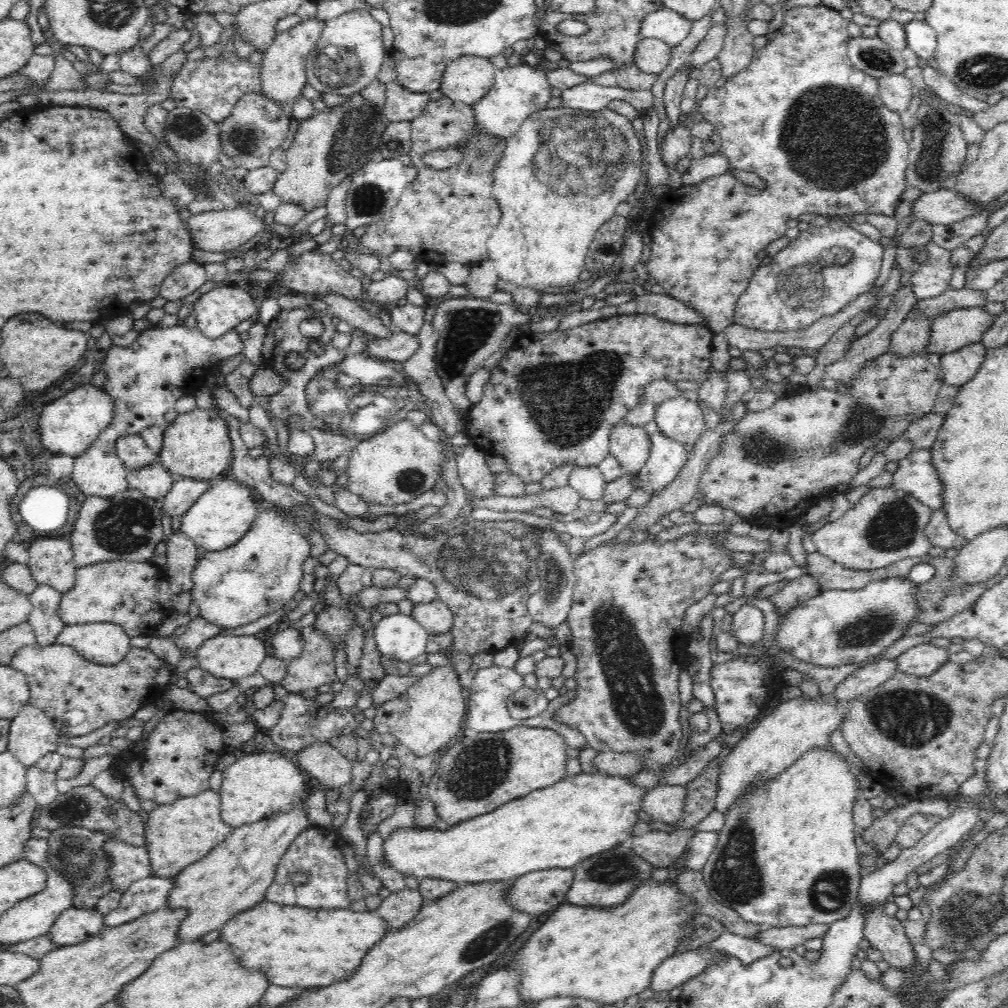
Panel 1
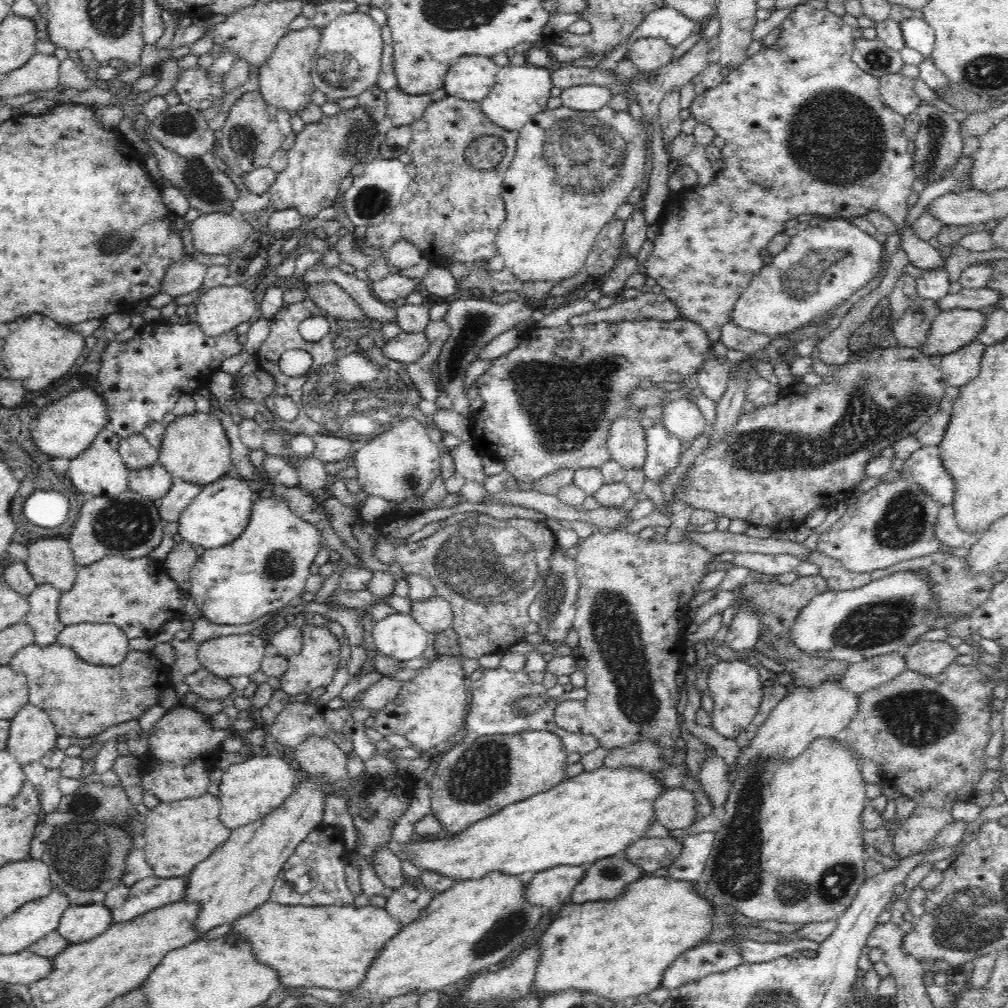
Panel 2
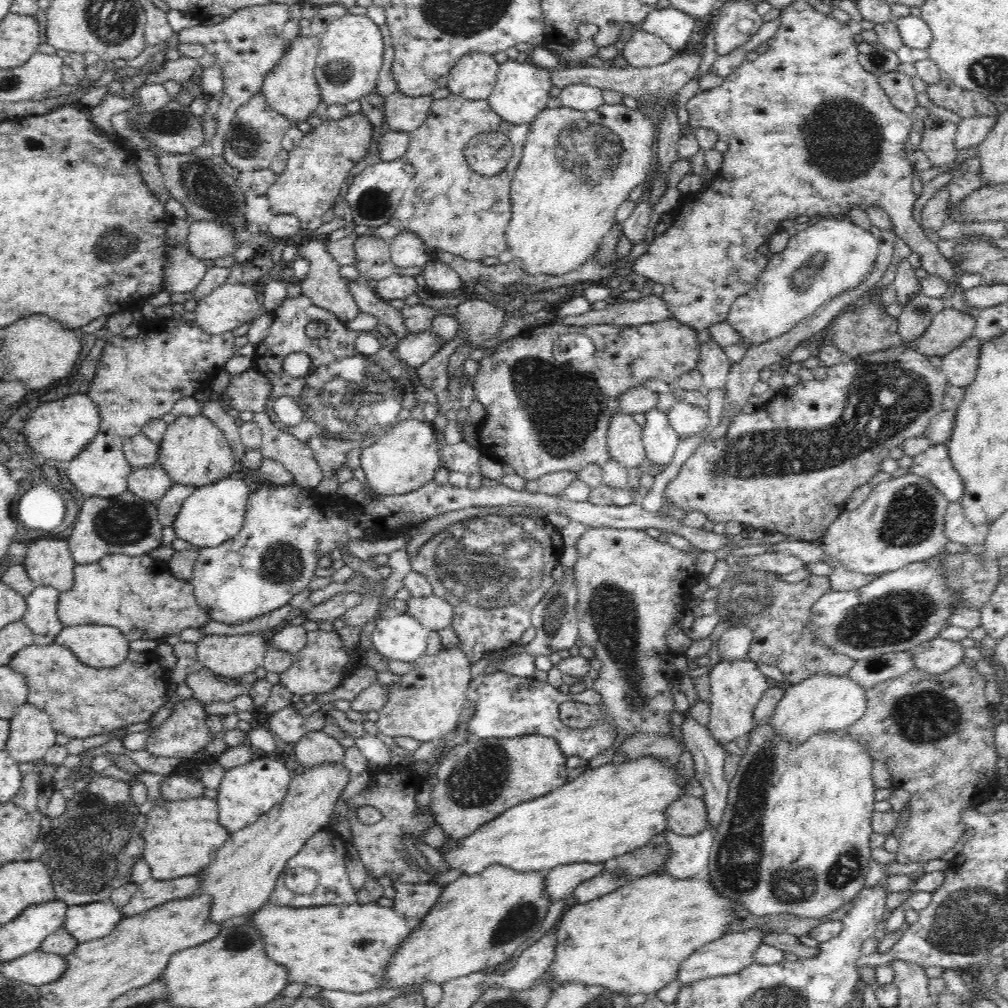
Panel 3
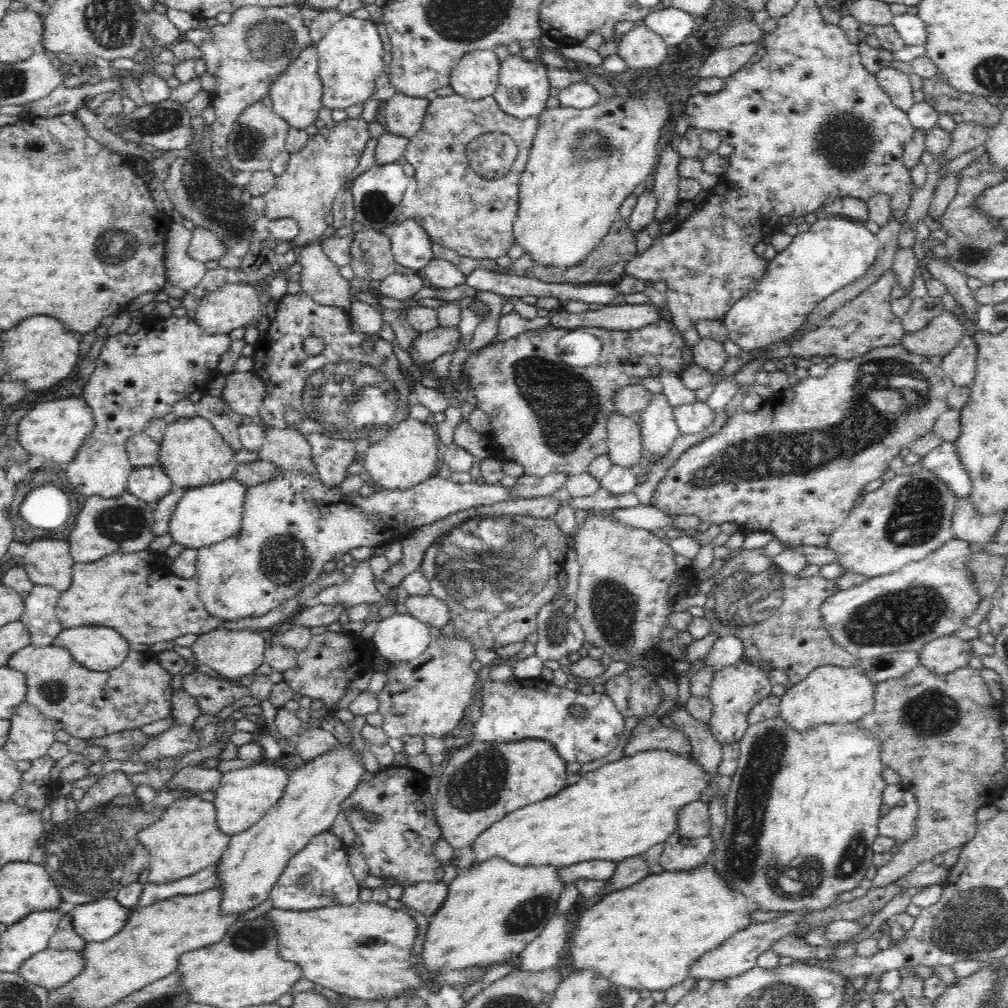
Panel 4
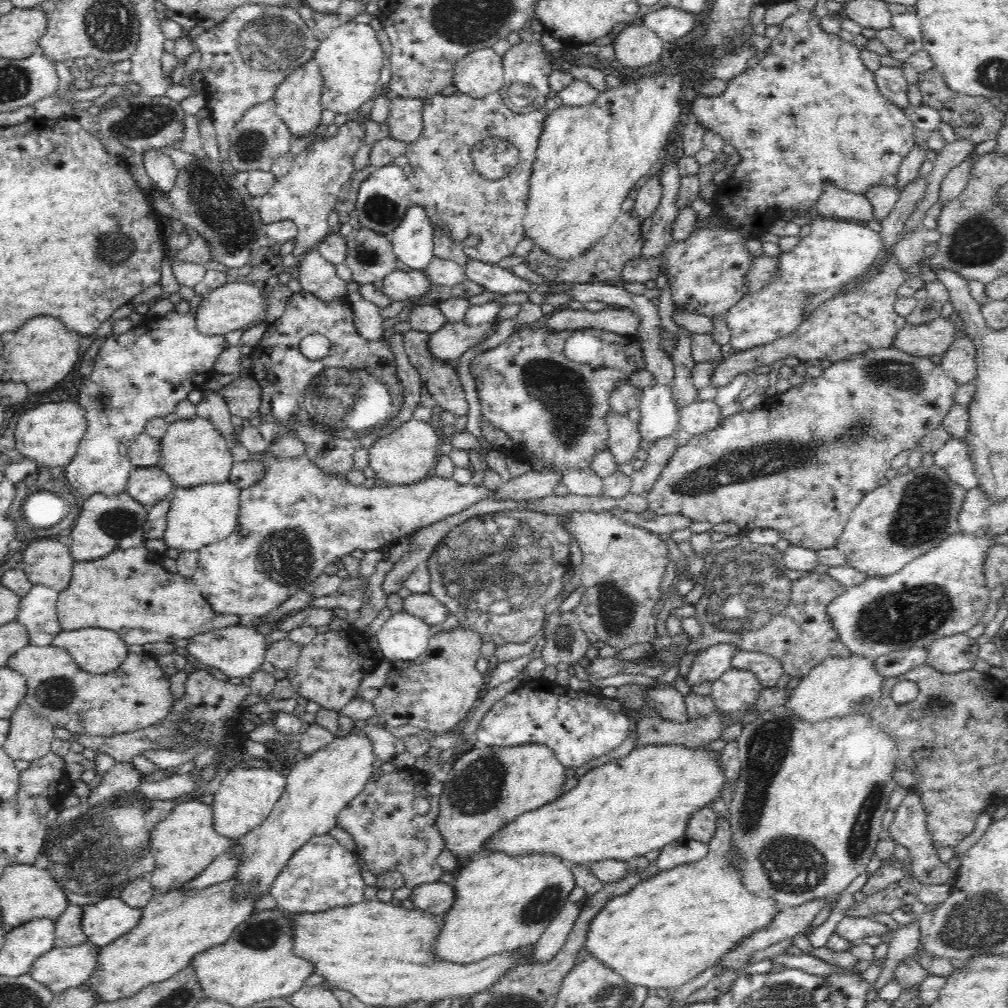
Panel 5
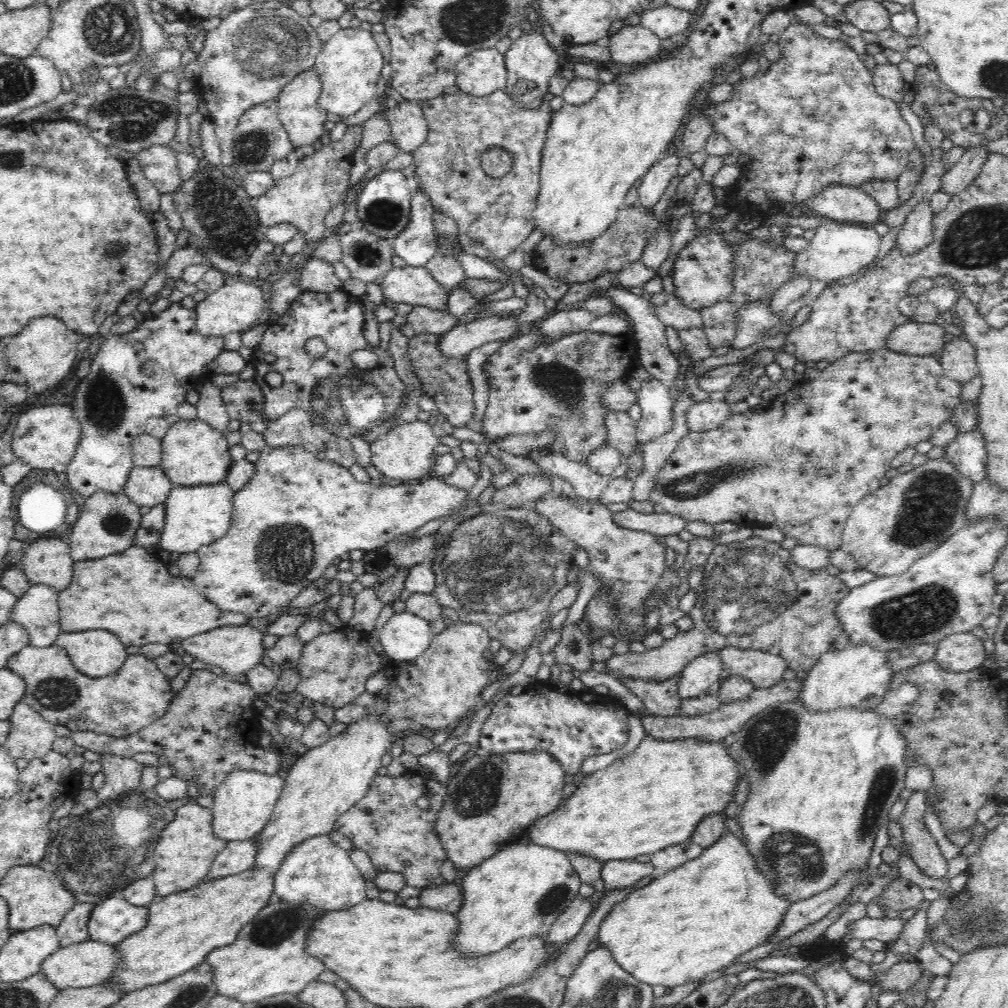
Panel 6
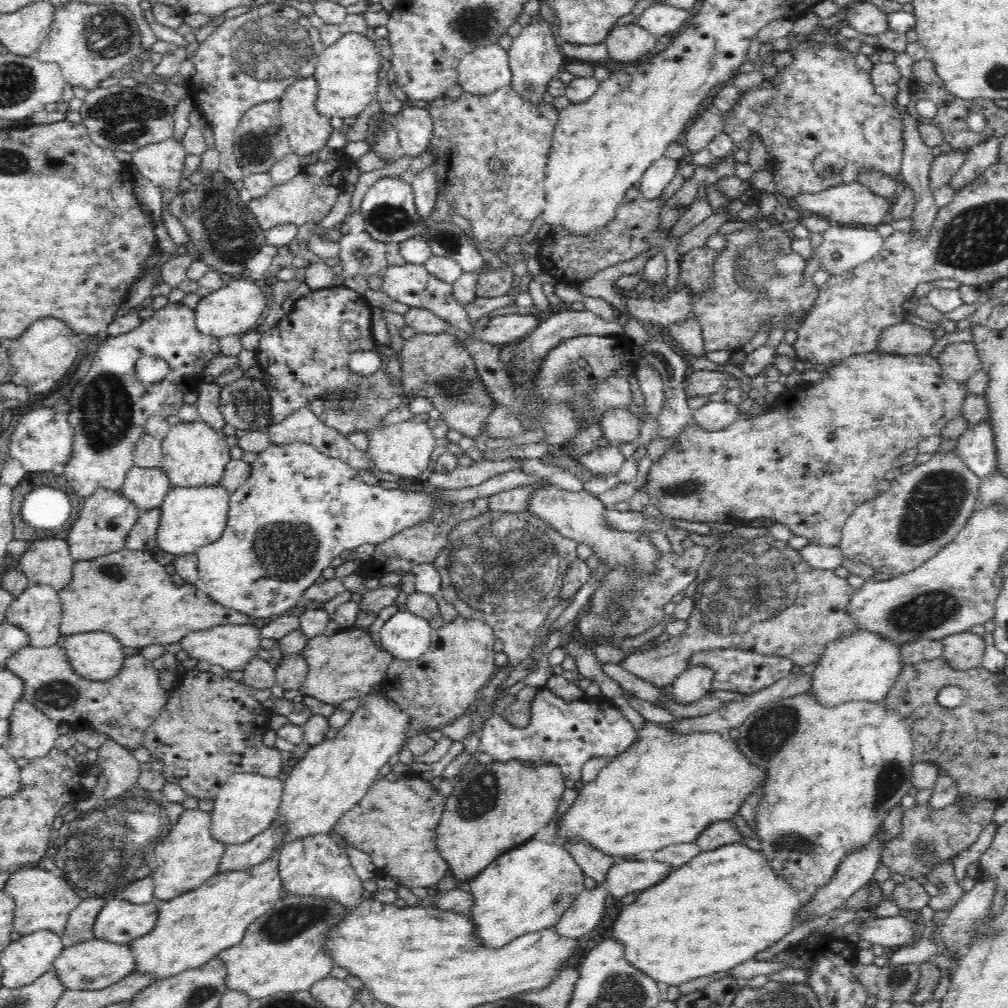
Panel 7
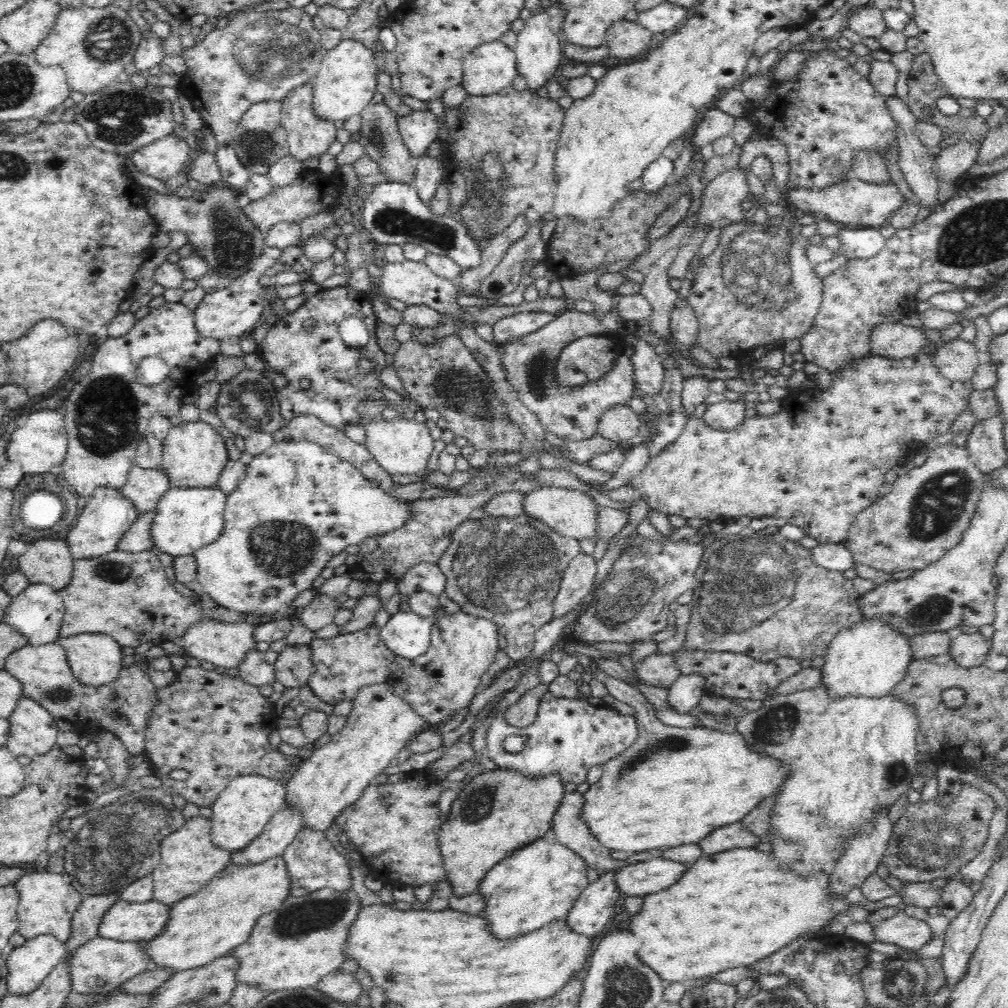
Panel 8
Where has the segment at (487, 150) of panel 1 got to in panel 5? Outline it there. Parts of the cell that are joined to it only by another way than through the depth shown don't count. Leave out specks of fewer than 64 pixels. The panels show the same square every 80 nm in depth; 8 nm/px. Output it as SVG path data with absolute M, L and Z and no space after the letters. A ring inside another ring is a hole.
M456 92L452 95L436 93L423 99L423 129L420 136L407 146L405 155L411 168L411 189L408 193L409 204L421 206L428 215L434 229L441 226L449 232L456 244L462 244L467 257L496 265L502 258L514 254L516 245L525 238L521 222L526 216L532 164L536 160L536 151L543 131L544 120L548 116L546 109L530 113L514 113L506 107L499 92L492 92L484 98L472 98ZM488 137L506 138L518 147L519 160L512 172L498 180L484 178L475 167L470 149Z

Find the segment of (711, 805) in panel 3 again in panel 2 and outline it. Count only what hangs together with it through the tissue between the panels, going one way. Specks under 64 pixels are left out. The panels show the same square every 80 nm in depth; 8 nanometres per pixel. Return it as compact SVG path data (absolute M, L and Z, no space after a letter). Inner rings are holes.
M712 748L706 752L706 762L700 768L698 780L711 799L713 810L726 804L731 790L731 783L727 781L727 766Z

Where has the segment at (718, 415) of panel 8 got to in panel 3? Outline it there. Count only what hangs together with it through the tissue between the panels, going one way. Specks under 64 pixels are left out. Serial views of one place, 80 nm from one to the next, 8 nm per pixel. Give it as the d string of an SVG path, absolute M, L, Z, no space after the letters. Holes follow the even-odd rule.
M678 401L667 410L670 426L681 436L689 437L704 430L709 423L709 413L701 406Z

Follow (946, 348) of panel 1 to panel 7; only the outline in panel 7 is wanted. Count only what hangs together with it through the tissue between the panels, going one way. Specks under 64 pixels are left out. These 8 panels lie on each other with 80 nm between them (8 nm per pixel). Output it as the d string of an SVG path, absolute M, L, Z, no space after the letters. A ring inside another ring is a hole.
M909 318L882 332L877 349L895 356L928 353L936 340L931 328Z

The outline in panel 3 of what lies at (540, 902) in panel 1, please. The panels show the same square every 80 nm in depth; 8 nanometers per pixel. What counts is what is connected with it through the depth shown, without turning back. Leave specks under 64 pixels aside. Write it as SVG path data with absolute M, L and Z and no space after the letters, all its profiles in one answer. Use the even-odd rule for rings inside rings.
M580 862L562 864L545 872L543 894L554 902L570 899L574 889L585 880L599 875L606 870L605 863Z

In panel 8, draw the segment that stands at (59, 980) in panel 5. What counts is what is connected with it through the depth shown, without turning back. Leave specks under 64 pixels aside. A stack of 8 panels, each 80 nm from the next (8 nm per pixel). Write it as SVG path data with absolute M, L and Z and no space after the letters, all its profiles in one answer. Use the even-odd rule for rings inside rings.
M100 936L76 947L69 954L72 991L80 994L108 993L116 990L125 980L130 980L130 977L152 968L143 947L141 942L109 940Z

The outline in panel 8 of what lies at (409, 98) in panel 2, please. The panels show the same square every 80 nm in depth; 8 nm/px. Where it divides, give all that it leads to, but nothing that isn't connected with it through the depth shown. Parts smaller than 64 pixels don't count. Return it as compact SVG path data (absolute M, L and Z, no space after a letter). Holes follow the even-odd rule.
M429 110L398 116L398 126L405 145L415 158L424 155L428 146L437 141L437 118Z

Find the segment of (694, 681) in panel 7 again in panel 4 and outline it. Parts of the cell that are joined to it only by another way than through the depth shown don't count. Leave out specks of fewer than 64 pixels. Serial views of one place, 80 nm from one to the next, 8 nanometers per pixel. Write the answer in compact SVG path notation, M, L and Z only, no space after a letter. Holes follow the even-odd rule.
M734 635L721 636L704 658L705 666L710 667L712 672L719 671L724 667L736 664L744 658L744 647L742 640Z

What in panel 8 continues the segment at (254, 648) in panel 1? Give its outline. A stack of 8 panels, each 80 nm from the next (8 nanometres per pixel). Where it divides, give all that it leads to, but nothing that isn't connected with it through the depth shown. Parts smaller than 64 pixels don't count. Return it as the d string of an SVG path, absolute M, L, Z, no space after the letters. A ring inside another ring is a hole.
M206 618L206 620L200 620L198 624L192 624L180 638L179 643L187 650L188 656L198 658L200 661L212 662L215 666L236 668L246 658L246 654L255 648L257 642L254 639L254 630L256 627L250 619L226 624Z

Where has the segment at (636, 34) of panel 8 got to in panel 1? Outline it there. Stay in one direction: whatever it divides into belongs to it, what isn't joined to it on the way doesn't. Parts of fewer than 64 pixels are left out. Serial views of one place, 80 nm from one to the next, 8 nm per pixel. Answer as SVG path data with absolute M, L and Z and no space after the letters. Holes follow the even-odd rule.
M644 38L636 44L634 63L642 72L660 74L670 64L672 46L657 38Z

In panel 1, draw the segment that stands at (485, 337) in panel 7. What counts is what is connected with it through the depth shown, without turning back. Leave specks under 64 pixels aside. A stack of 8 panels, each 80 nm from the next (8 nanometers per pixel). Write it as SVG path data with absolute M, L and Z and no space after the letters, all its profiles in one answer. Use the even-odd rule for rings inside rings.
M396 330L390 338L376 339L366 344L369 357L377 360L387 359L399 364L410 360L418 348L420 348L418 336L406 334L399 330Z

